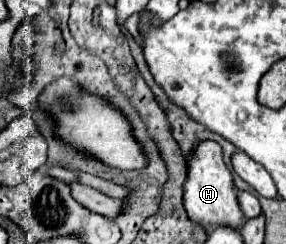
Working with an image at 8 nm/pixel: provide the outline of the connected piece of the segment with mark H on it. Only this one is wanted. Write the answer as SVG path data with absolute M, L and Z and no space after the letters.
M200 142L194 148L194 154L188 158L188 174L184 182L184 208L190 216L190 220L200 222L204 226L216 224L216 226L232 226L240 228L246 220L238 206L236 192L232 192L232 174L226 168L222 160L222 148L218 142Z

